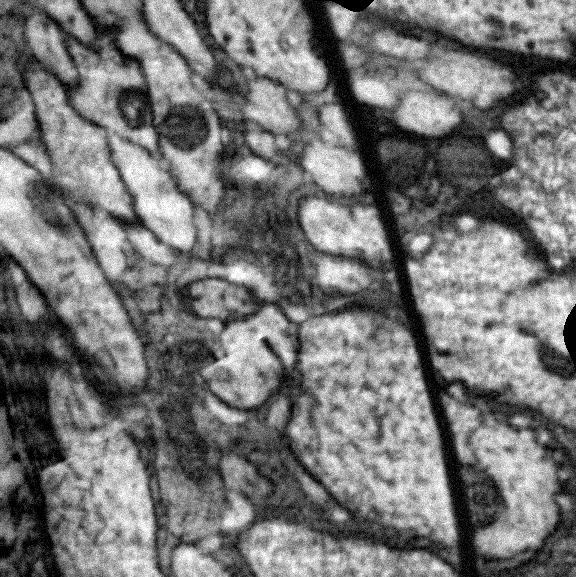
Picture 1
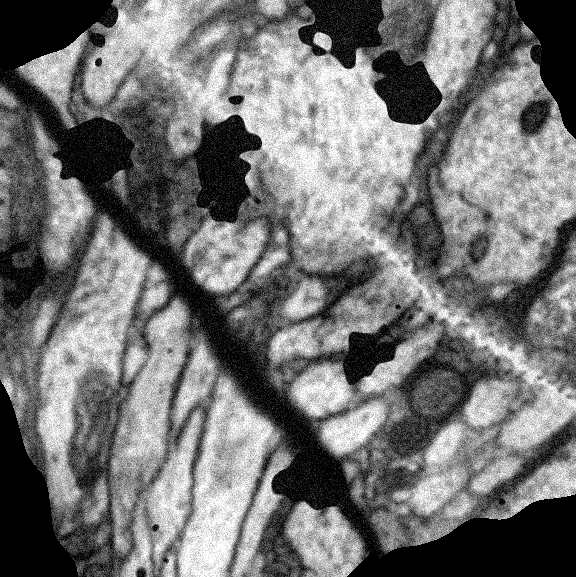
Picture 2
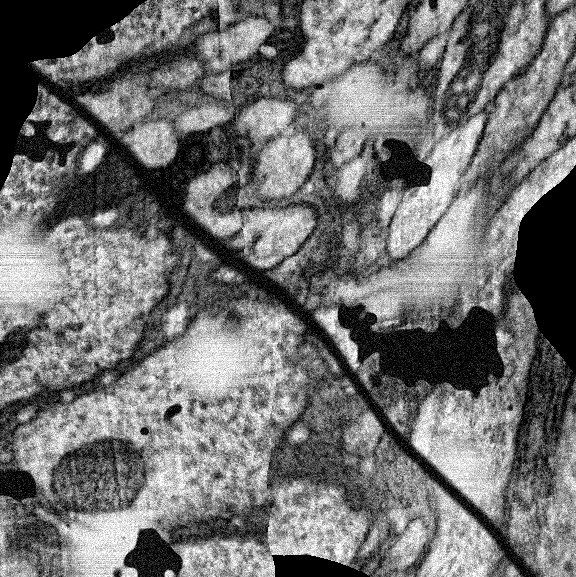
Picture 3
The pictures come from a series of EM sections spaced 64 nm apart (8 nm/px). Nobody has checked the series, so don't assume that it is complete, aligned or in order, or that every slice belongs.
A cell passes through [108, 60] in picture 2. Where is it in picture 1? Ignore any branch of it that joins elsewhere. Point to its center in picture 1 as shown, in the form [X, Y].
[201, 576]

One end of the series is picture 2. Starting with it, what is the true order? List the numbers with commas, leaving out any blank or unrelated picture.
2, 1, 3

